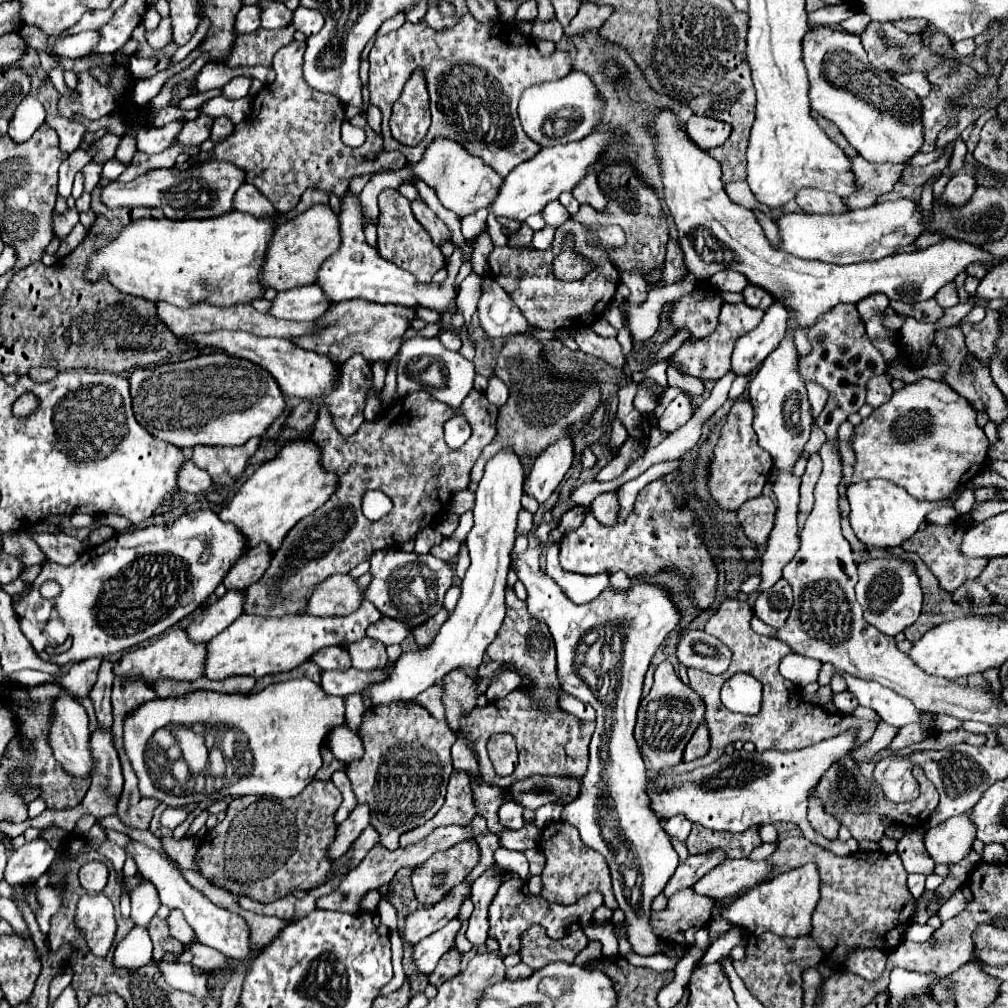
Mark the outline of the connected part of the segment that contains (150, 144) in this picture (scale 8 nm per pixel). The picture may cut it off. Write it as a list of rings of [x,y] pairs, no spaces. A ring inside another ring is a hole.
[[[181,120],[169,122],[163,128],[143,128],[137,132],[137,150],[143,154],[159,154],[173,142],[181,128]]]

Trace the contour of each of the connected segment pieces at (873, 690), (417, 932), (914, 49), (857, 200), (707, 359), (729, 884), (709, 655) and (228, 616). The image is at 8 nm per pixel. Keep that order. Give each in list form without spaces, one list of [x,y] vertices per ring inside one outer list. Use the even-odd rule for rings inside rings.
[[[842,673],[847,684],[847,692],[851,692],[861,706],[873,708],[883,722],[891,726],[907,726],[911,722],[921,722],[923,712],[911,704],[911,700],[891,692],[889,688],[883,688],[879,682],[867,682],[867,680],[857,680],[855,676]]]
[[[457,884],[451,894],[447,898],[443,898],[441,902],[429,906],[429,908],[419,908],[415,912],[411,912],[405,918],[405,928],[403,928],[403,940],[407,944],[417,944],[419,940],[431,936],[433,932],[437,932],[439,928],[443,928],[449,920],[457,918],[461,902],[465,896],[469,896],[471,886],[467,884]]]
[[[873,22],[863,32],[861,40],[863,40],[863,46],[869,54],[869,62],[879,70],[887,70],[887,72],[891,72],[891,70],[897,70],[897,72],[921,70],[921,72],[929,72],[933,66],[939,66],[943,62],[939,56],[935,56],[931,52],[931,48],[925,48],[921,44],[921,36],[905,34],[897,28],[893,28],[893,24]],[[879,30],[883,30],[889,40],[893,40],[895,44],[901,44],[903,48],[897,48],[897,50],[885,48],[883,40],[879,38]]]
[[[916,154],[905,164],[871,164],[861,156],[851,158],[851,170],[857,176],[859,192],[853,192],[845,204],[847,210],[869,208],[877,202],[879,196],[893,190],[895,182],[901,178],[901,172],[908,166],[925,166],[931,163],[931,155]]]
[[[723,304],[721,314],[719,314],[719,326],[715,328],[715,332],[711,332],[711,336],[707,338],[691,338],[687,342],[681,344],[681,348],[673,354],[673,362],[675,366],[681,368],[683,374],[701,378],[701,380],[719,380],[723,378],[729,370],[731,370],[731,352],[733,352],[733,344],[737,338],[745,336],[747,332],[751,332],[753,328],[759,326],[763,312],[759,312],[757,308],[749,308],[747,304]]]
[[[749,858],[725,860],[723,864],[707,872],[699,882],[695,882],[691,890],[695,894],[721,900],[725,896],[733,896],[741,890],[755,886],[769,874],[771,874],[771,864],[767,864],[767,860],[761,862],[751,862]]]
[[[691,630],[691,640],[681,638],[677,660],[687,668],[699,668],[709,674],[723,674],[731,664],[731,650],[703,630]]]
[[[243,590],[227,592],[223,598],[219,598],[215,604],[211,604],[193,618],[193,622],[185,628],[187,636],[195,644],[205,644],[211,640],[211,636],[223,632],[241,614],[243,614]]]

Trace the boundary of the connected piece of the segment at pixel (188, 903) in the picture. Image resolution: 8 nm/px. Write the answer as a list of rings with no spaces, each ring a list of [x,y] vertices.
[[[133,840],[133,842],[127,844],[125,852],[127,852],[127,856],[131,856],[135,860],[139,874],[143,878],[151,880],[157,886],[161,904],[165,904],[169,908],[177,908],[177,910],[183,912],[185,920],[195,930],[197,940],[201,944],[205,944],[209,948],[215,948],[221,954],[231,956],[233,960],[245,960],[247,958],[247,954],[249,954],[249,928],[247,928],[247,922],[239,914],[233,914],[233,912],[229,912],[225,908],[215,906],[207,896],[203,896],[199,890],[195,890],[183,878],[183,874],[167,858],[163,858],[157,850],[153,850],[153,848],[149,848],[149,846]]]

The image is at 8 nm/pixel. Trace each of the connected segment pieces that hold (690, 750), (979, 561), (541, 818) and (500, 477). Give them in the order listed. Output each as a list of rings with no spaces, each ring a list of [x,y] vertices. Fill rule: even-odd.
[[[701,722],[693,738],[689,740],[689,746],[685,748],[683,762],[693,762],[697,758],[703,758],[707,752],[709,752],[709,728],[705,722]]]
[[[927,522],[919,524],[917,532],[903,544],[905,552],[915,552],[919,554],[919,558],[929,566],[929,570],[935,574],[935,578],[939,580],[941,588],[945,588],[947,592],[953,592],[955,588],[959,588],[959,584],[963,584],[965,580],[971,580],[975,576],[979,576],[979,572],[985,568],[987,558],[965,558],[959,552],[959,544],[963,538],[963,524],[955,522],[951,528],[939,528],[939,526],[931,526]]]
[[[555,802],[555,804],[545,804],[545,806],[541,806],[541,808],[535,812],[535,814],[537,814],[537,826],[539,826],[539,828],[543,828],[545,824],[559,820],[559,814],[561,814],[561,810],[563,810],[563,804],[561,804],[561,802]]]
[[[501,450],[485,464],[485,474],[475,494],[475,526],[467,536],[471,566],[461,582],[461,598],[455,612],[447,618],[441,632],[423,650],[405,652],[391,668],[389,678],[373,684],[363,692],[371,696],[373,704],[391,704],[397,700],[413,700],[419,692],[433,686],[447,672],[455,668],[479,668],[487,646],[495,640],[497,630],[505,618],[505,582],[509,572],[509,554],[515,544],[517,514],[521,510],[525,470],[521,460],[511,450]]]

